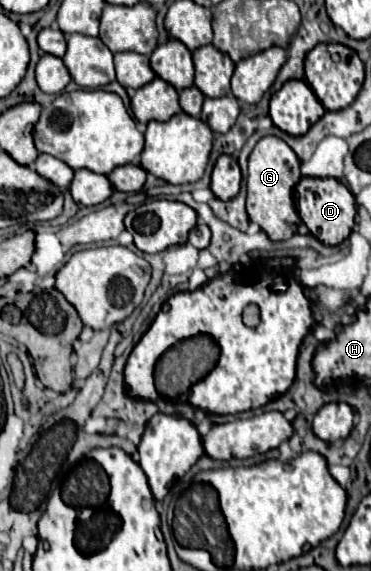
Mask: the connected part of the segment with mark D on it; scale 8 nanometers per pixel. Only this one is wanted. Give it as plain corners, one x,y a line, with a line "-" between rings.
301,178
295,186
295,202
301,220
309,228
309,232
323,242
325,246
339,246
343,240
349,238
355,226
355,198
349,188
335,178

